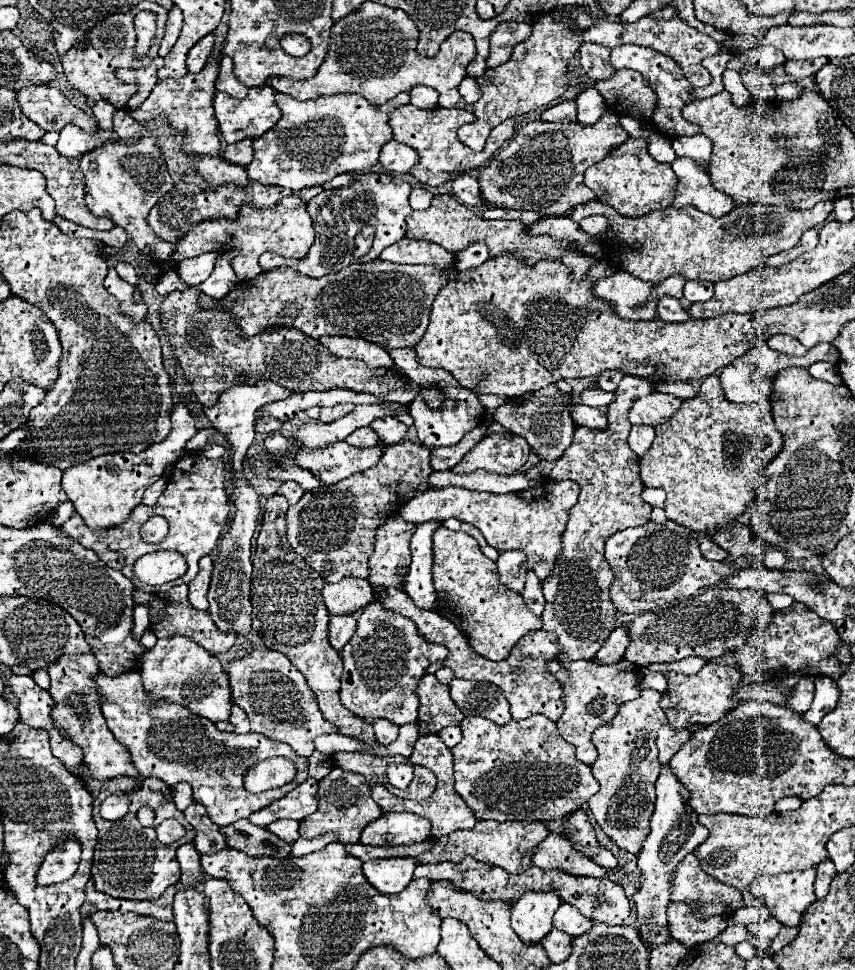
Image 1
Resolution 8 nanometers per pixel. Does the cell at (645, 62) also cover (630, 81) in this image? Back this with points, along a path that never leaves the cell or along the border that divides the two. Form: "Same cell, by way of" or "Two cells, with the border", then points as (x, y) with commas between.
Two cells, with the border (616, 70), (630, 69), (640, 73), (642, 78), (648, 83), (648, 86), (655, 92), (657, 110), (653, 113), (649, 123)

